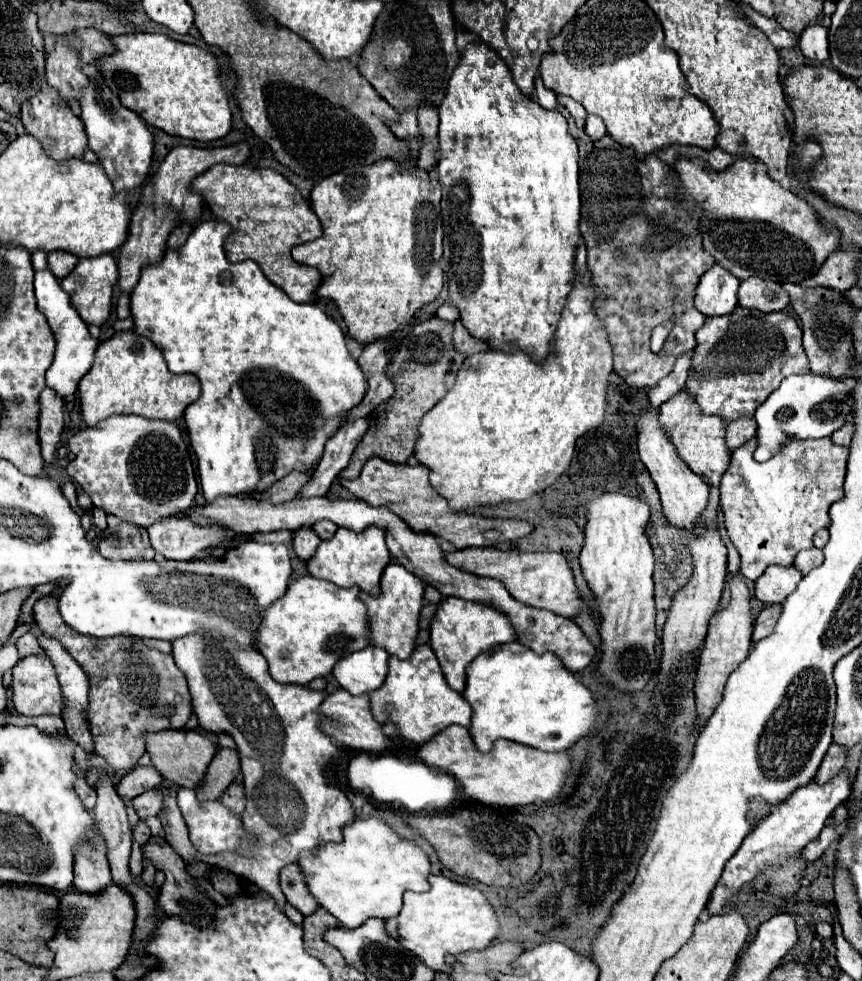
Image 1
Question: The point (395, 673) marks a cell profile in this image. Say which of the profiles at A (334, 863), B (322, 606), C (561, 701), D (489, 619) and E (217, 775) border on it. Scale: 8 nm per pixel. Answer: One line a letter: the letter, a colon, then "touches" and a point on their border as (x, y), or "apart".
A: apart
B: apart
C: touches (471, 708)
D: touches (442, 670)
E: apart

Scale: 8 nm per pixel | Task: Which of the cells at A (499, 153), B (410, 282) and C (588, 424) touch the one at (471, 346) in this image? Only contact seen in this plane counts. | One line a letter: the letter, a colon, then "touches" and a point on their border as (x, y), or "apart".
A: touches (472, 334)
B: apart
C: touches (477, 352)

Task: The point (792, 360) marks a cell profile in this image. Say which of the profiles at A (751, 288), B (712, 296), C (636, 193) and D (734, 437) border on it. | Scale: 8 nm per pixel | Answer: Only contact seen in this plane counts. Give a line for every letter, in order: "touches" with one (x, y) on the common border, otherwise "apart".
A: touches (761, 310)
B: touches (723, 314)
C: touches (695, 333)
D: touches (740, 417)

